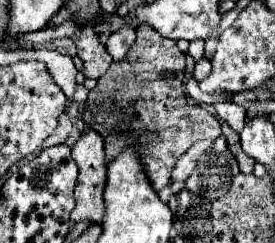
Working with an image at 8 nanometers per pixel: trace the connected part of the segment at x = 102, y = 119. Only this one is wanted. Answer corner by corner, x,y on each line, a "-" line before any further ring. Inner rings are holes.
144,24
136,30
136,42
132,44
128,56
122,62
114,62
108,68
108,72
98,80
96,88
90,90
86,108
84,108
84,122
100,136
104,136
106,162
112,162
124,148
136,146
142,152
146,174
156,192
170,182
172,166
194,142
200,142
206,138
214,140
220,136
220,122
202,106
188,102
184,82
182,82
184,70
186,70
186,54
178,50
176,42
162,38
160,34
156,34
152,26

